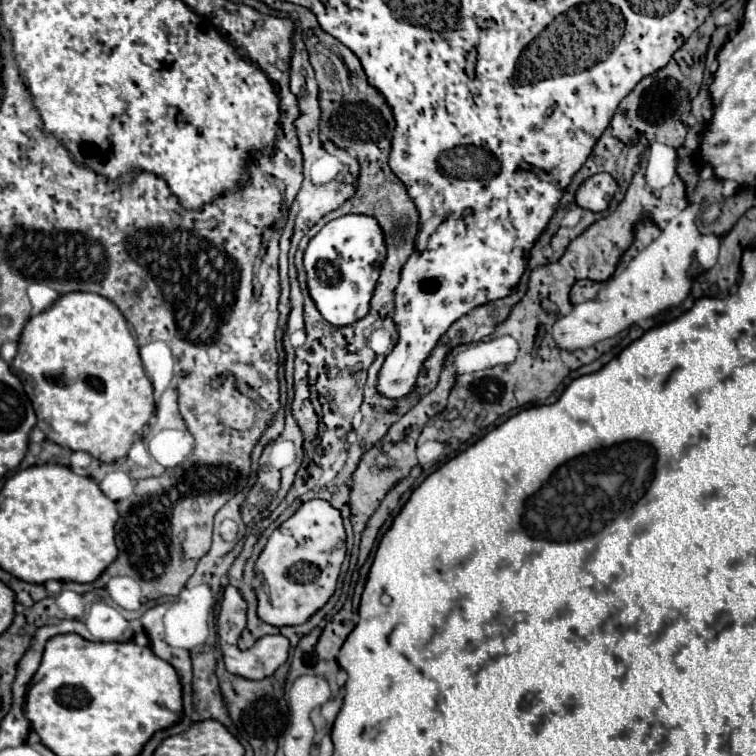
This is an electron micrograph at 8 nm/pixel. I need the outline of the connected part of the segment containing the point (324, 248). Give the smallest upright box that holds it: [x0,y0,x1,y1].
[303,215,385,327]

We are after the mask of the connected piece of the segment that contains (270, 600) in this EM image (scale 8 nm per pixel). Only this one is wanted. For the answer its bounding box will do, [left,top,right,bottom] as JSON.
[255,499,347,627]

